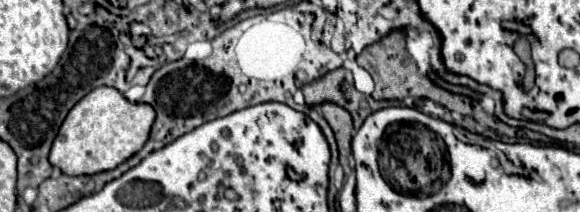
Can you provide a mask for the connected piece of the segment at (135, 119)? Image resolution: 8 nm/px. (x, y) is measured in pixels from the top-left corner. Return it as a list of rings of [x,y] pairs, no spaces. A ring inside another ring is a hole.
[[[98,86],[88,92],[64,118],[50,150],[50,164],[68,176],[96,174],[112,170],[144,146],[154,122],[154,110],[148,104],[128,102],[116,88]]]

